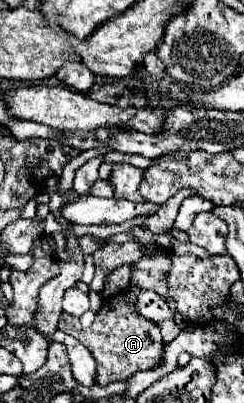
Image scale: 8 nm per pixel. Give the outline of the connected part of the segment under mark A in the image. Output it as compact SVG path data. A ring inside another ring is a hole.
M130 284L124 292L116 294L109 300L106 299L95 316L92 326L82 328L78 317L62 312L58 320L58 328L64 330L66 334L74 336L76 340L82 342L96 358L98 362L98 376L96 382L100 386L108 386L110 382L116 380L126 380L132 374L140 370L150 370L160 364L162 360L162 336L160 328L156 322L146 320L138 310L136 310L136 296L142 292L140 286ZM124 298L124 300L122 300Z

